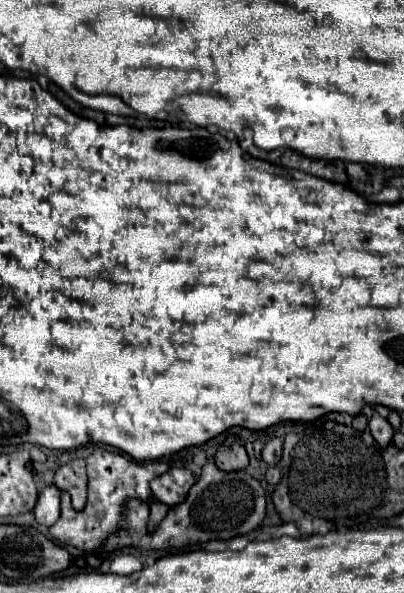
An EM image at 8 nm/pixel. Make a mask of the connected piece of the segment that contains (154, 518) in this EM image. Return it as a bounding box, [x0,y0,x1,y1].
[148,500,168,532]

